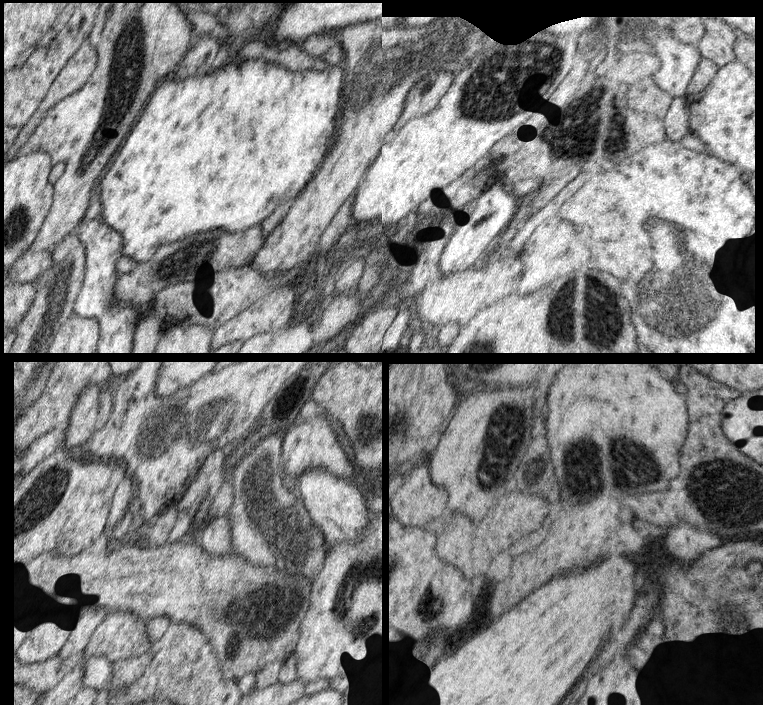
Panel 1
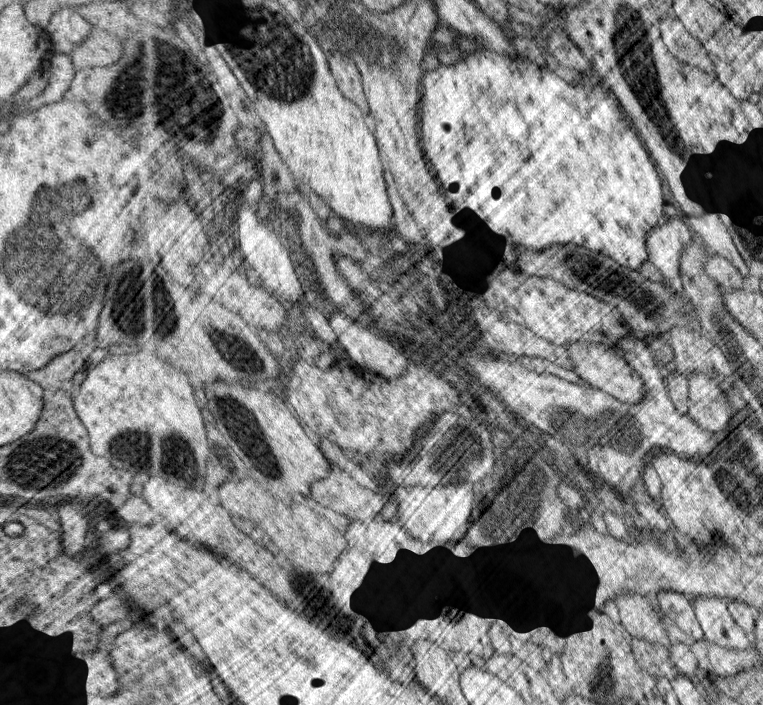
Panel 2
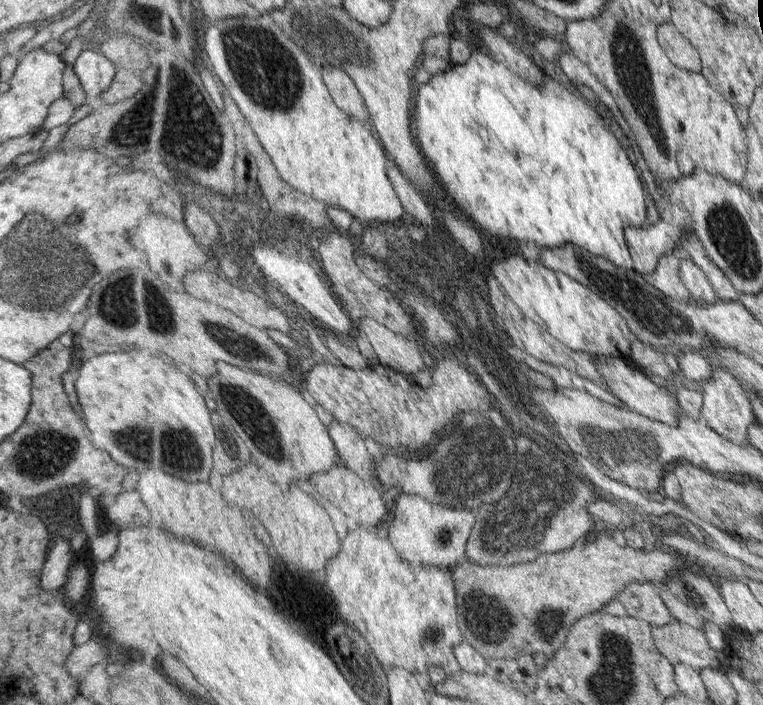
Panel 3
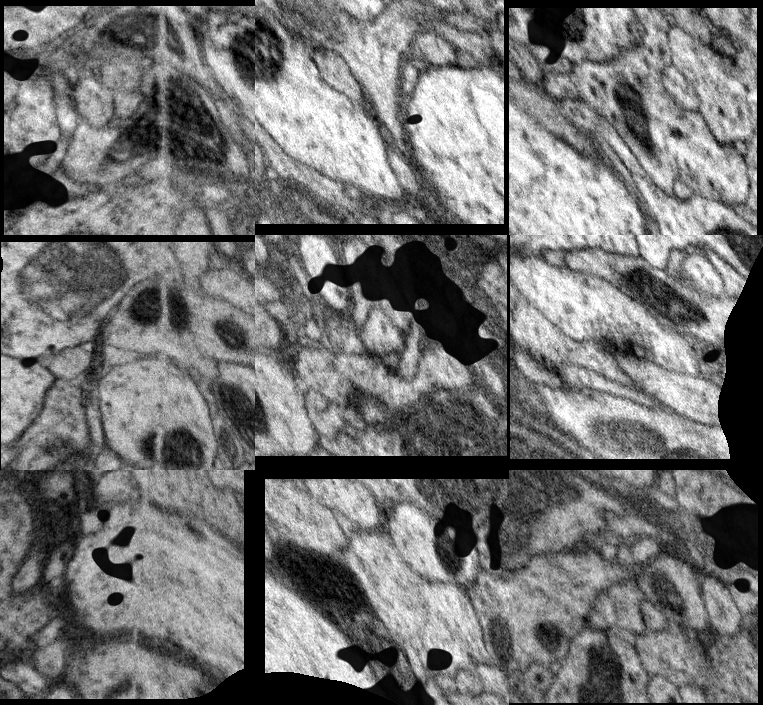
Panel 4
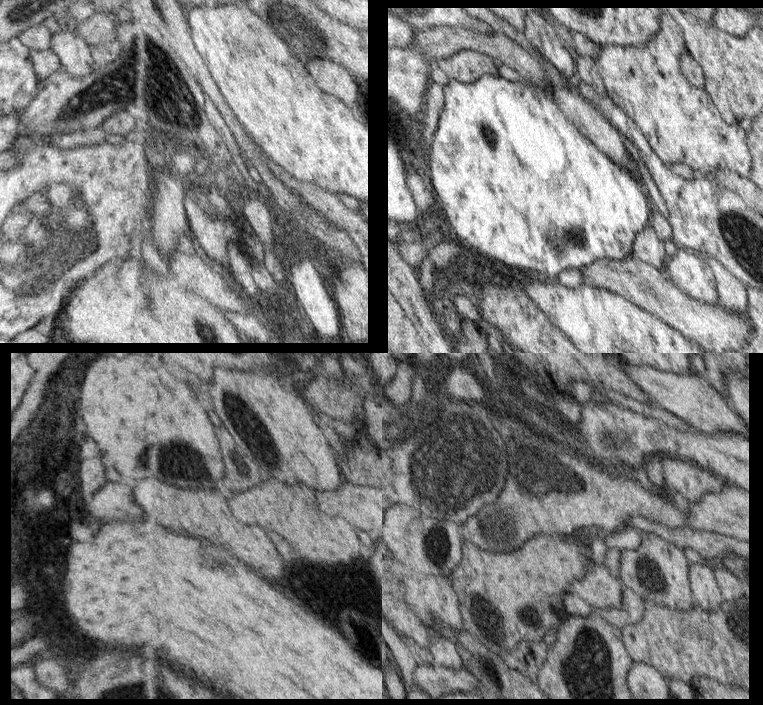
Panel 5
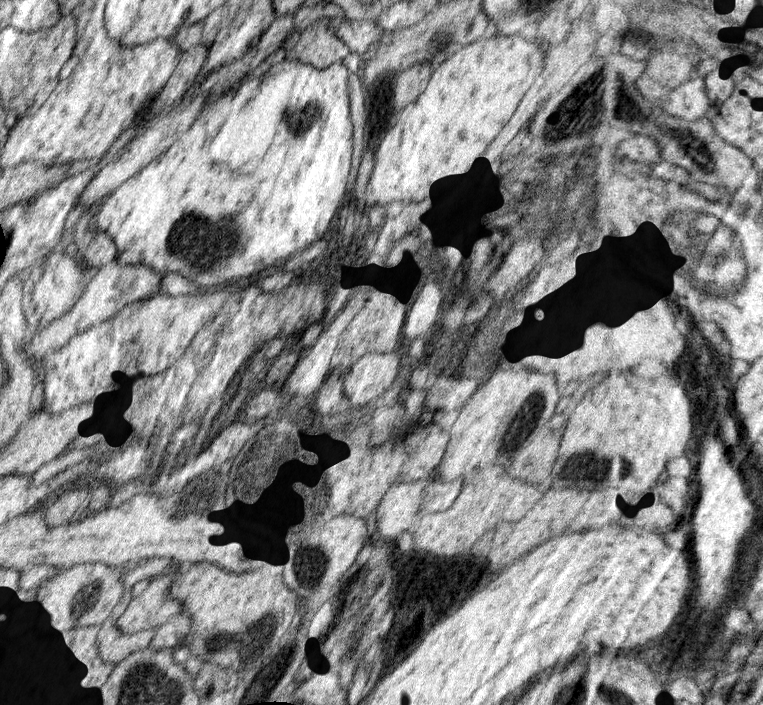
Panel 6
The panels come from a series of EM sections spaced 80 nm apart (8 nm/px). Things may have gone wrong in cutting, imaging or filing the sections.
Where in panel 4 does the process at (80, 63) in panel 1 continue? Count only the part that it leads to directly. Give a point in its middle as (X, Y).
(683, 91)

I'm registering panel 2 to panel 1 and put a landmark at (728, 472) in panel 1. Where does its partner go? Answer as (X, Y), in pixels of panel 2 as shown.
(40, 448)

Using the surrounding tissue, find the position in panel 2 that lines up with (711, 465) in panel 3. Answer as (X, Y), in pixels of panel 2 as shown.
(694, 458)

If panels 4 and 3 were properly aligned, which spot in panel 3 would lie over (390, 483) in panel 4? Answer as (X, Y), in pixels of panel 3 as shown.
(404, 483)

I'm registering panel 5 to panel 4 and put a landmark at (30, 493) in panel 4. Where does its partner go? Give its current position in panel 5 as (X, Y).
(24, 508)

